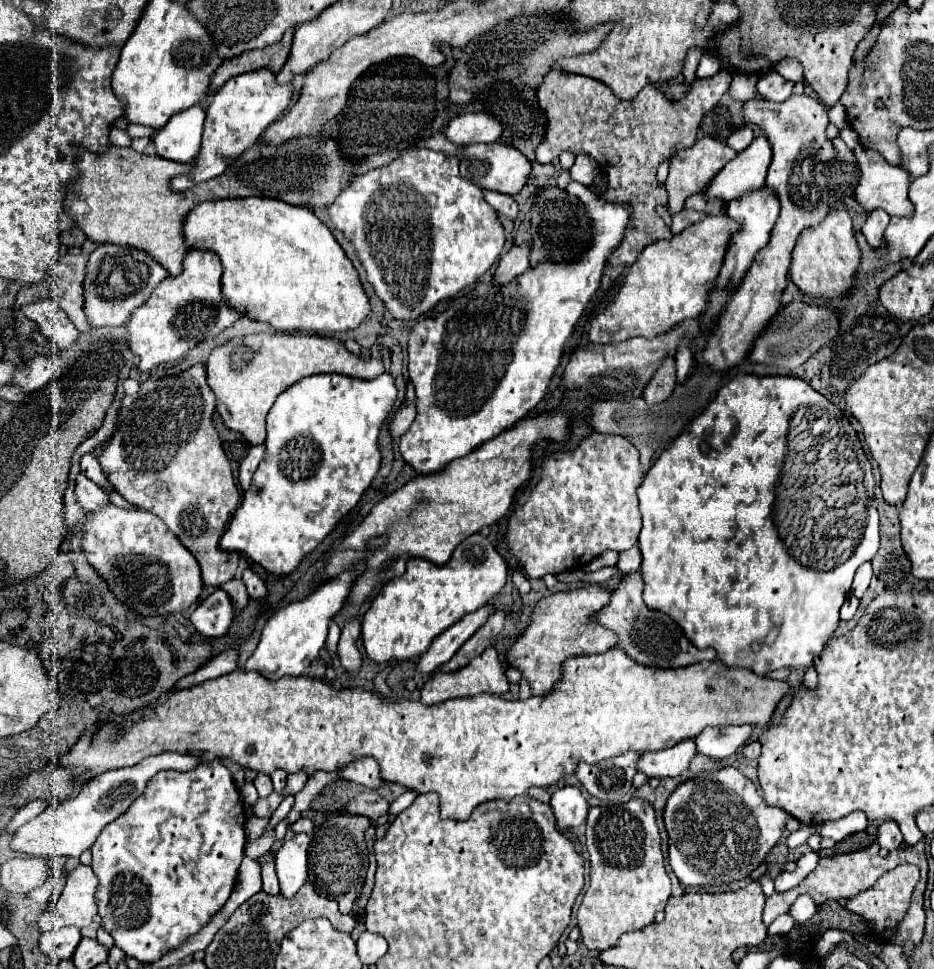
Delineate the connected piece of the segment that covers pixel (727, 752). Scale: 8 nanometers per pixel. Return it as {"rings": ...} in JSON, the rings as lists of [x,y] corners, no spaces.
{"rings":[[[723,725],[723,727],[705,727],[697,737],[693,737],[697,751],[713,757],[725,759],[733,757],[745,743],[749,743],[751,725]]]}

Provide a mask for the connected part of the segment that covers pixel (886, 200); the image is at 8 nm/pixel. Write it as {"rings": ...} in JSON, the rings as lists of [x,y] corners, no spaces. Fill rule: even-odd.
{"rings":[[[863,145],[855,147],[855,155],[857,155],[859,167],[861,167],[861,179],[859,179],[859,185],[855,189],[855,199],[867,211],[871,211],[871,209],[883,209],[889,215],[911,217],[915,213],[915,209],[913,209],[913,203],[907,197],[907,189],[909,189],[909,183],[911,183],[909,171],[903,169],[903,167],[897,167],[897,165],[889,165],[879,151],[867,149]]]}

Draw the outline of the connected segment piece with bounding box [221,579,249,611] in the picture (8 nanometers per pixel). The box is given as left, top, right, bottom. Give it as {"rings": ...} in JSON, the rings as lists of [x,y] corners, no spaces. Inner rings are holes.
{"rings":[[[231,579],[231,581],[223,583],[221,589],[223,589],[225,593],[229,593],[229,599],[233,601],[233,605],[235,605],[237,611],[243,611],[243,609],[247,607],[247,603],[249,603],[249,595],[247,595],[247,591],[245,591],[243,581]]]}

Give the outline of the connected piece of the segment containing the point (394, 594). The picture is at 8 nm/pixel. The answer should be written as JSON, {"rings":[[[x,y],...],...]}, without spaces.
{"rings":[[[479,533],[467,537],[443,567],[421,557],[411,557],[405,573],[391,579],[363,615],[361,639],[367,657],[375,663],[385,663],[391,659],[415,659],[423,655],[439,633],[499,595],[505,579],[505,559],[491,541]]]}

